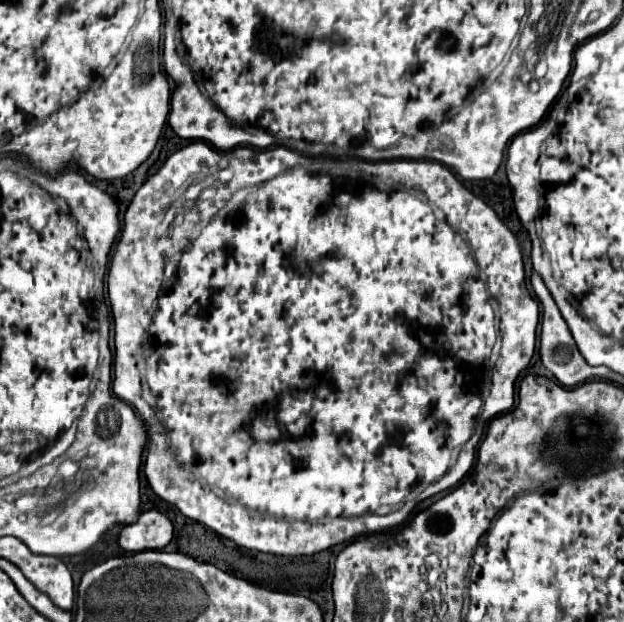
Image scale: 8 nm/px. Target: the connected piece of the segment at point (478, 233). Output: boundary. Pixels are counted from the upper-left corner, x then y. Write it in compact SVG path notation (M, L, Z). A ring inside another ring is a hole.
M195 140L195 141L193 141L193 142L191 142L191 143L190 143L190 144L189 144L189 145L187 145L187 146L186 146L186 147L184 147L184 148L182 148L182 149L180 149L180 150L178 150L178 151L177 151L177 152L175 152L175 153L174 153L174 154L172 154L172 155L171 155L171 156L169 156L169 158L168 158L168 159L167 159L167 160L166 160L166 162L165 162L165 163L164 163L164 165L163 165L163 166L162 166L162 167L161 167L161 168L160 168L160 169L159 169L159 171L157 171L157 173L155 173L155 174L154 174L154 175L151 175L151 176L150 176L150 177L149 177L149 178L148 178L148 179L147 179L147 181L145 181L145 183L144 183L144 184L143 184L143 185L142 185L142 186L141 186L141 188L140 188L140 189L139 189L139 190L138 190L138 191L137 191L137 193L135 193L135 197L133 197L133 201L131 201L131 205L129 205L129 207L127 207L127 213L125 213L125 225L123 225L123 231L121 231L121 239L119 239L119 243L117 243L117 249L115 249L115 253L113 253L113 259L111 259L111 267L109 267L109 277L107 277L107 291L109 291L109 303L111 303L111 315L113 315L113 323L115 323L115 379L113 379L113 393L115 393L115 395L117 395L117 397L119 397L119 399L123 399L123 401L125 401L125 403L129 403L129 405L131 405L131 407L135 407L135 411L137 411L137 413L139 413L139 417L141 417L141 419L143 419L143 421L145 421L145 425L147 425L147 435L149 435L149 443L147 443L147 461L145 461L145 475L147 475L147 481L149 481L149 485L151 485L151 489L153 489L153 491L155 491L155 493L157 493L157 495L159 495L159 497L161 497L161 499L163 499L163 501L167 501L167 503L171 503L171 505L175 505L175 507L177 507L177 509L179 509L179 511L181 511L181 513L183 513L183 515L185 515L185 517L189 517L189 519L193 519L193 521L197 521L197 523L203 523L203 525L207 525L207 527L209 527L209 529L213 529L213 531L215 531L215 533L219 533L219 535L223 535L223 537L227 537L227 539L231 539L231 541L235 541L235 543L237 543L237 545L239 545L239 547L245 547L245 549L253 549L253 551L263 551L263 553L273 553L273 555L313 555L313 553L319 553L319 551L325 551L325 549L329 549L329 547L333 547L333 545L337 545L337 543L343 543L343 541L353 541L353 539L357 539L357 537L361 537L361 535L369 535L369 533L377 533L377 531L383 531L383 529L393 529L393 527L400 527L400 526L402 526L402 525L403 525L403 524L405 524L405 522L407 522L407 521L408 521L408 520L409 520L409 519L410 519L410 517L411 517L411 516L412 516L412 513L413 513L413 507L415 507L415 505L417 505L417 503L419 503L419 501L423 501L423 499L427 499L427 498L429 498L429 497L431 497L431 496L434 496L434 495L436 495L436 494L437 494L437 493L439 493L439 491L445 491L445 490L447 490L447 489L452 489L452 488L454 488L454 487L455 487L455 486L457 486L457 485L458 485L458 484L459 484L459 483L460 483L460 481L462 481L462 480L463 480L463 479L464 479L464 477L465 477L465 476L466 476L466 475L467 475L467 474L468 474L468 472L469 472L469 467L471 467L471 463L473 463L473 449L475 449L475 445L477 445L477 443L467 443L467 447L463 447L463 451L459 451L459 449L461 449L461 445L465 445L465 441L468 441L468 440L469 440L469 439L470 439L470 438L471 438L471 437L472 437L472 435L473 435L473 434L474 434L474 433L476 433L476 432L477 432L477 435L484 435L484 431L485 431L485 425L486 425L486 423L487 423L487 422L489 422L489 421L490 421L490 420L491 420L491 419L492 419L492 418L494 418L494 417L496 417L496 416L498 416L498 415L499 415L499 414L502 414L502 413L505 413L505 412L506 412L506 411L509 411L509 409L511 409L511 407L513 407L513 401L515 401L515 379L517 379L517 375L519 375L519 373L521 373L521 371L523 371L523 369L525 369L525 367L527 367L527 365L529 365L529 361L531 361L531 357L533 357L533 355L534 355L534 353L535 353L535 349L536 349L536 345L537 345L537 335L536 335L536 331L537 331L537 325L538 325L538 323L539 323L539 307L537 307L537 300L535 300L535 299L534 299L534 298L533 298L533 297L531 297L531 295L530 295L530 294L529 294L529 291L527 291L527 287L525 287L525 277L523 277L523 259L521 259L521 249L519 249L519 243L517 243L517 239L515 239L515 235L513 235L513 233L511 233L511 231L509 231L509 229L507 229L507 225L505 225L505 223L503 223L503 221L501 221L501 219L499 219L499 217L497 217L497 213L495 213L495 211L493 211L493 209L491 209L491 207L489 207L489 205L487 205L487 203L483 203L483 201L481 201L481 199L479 199L479 197L477 197L477 196L476 196L476 195L475 195L475 194L474 194L474 193L473 193L473 192L472 192L472 191L470 191L470 190L469 190L469 189L467 189L467 188L466 188L466 187L465 187L465 186L464 186L464 185L463 185L463 183L462 183L462 182L461 182L461 181L460 181L460 180L459 180L459 179L458 179L458 178L457 178L457 177L456 177L456 176L455 176L455 174L454 174L454 173L453 173L453 172L452 172L452 171L451 171L451 170L450 170L450 168L448 168L448 167L447 167L447 166L445 166L445 165L441 165L441 163L435 163L435 161L417 161L417 163L415 163L415 161L407 161L407 159L397 159L397 160L387 160L387 161L365 161L365 160L361 160L361 159L359 159L359 160L357 160L357 161L356 161L356 162L354 162L354 161L353 161L353 159L349 159L349 160L347 160L347 159L346 159L346 160L341 160L341 159L333 159L333 158L330 158L330 157L325 157L325 156L324 156L324 163L323 163L323 156L319 156L319 157L310 157L310 156L306 156L306 155L303 155L303 154L301 154L301 153L298 153L298 152L297 152L297 151L294 151L294 150L291 150L291 149L285 149L285 147L273 147L273 149L255 149L255 148L252 148L252 147L237 147L237 148L235 148L235 149L232 149L232 150L229 150L229 151L226 151L226 152L221 152L221 151L218 151L218 150L216 150L216 149L214 149L214 148L213 148L213 147L211 147L211 148L210 148L210 146L209 146L209 144L208 144L208 143L206 143L206 142L204 142L204 141L202 141L202 140ZM231 201L232 201L232 203L234 203L234 202L235 202L235 209L233 209L233 210L232 210L232 213L231 213L231 215L227 215L227 217L225 217L225 219L213 219L213 221L211 221L211 223L209 223L209 225L207 225L207 224L208 224L208 221L209 221L209 220L211 220L211 219L212 219L212 217L213 217L213 216L214 216L214 215L215 215L215 214L217 214L217 213L218 213L218 212L219 212L219 211L220 211L220 210L221 210L221 209L223 209L223 208L224 208L224 207L226 207L226 206L227 206L227 204L229 204L229 203L230 203L230 202L231 202ZM192 241L193 241L193 243L191 243L191 245L189 245L189 247L187 247L187 255L183 255L183 257L181 257L181 256L182 256L182 252L183 252L183 250L184 250L184 249L185 249L185 248L186 248L186 246L187 246L187 243L189 243L189 242L192 242ZM176 271L177 271L177 281L175 281L175 285L173 285L173 287L171 287L171 291L169 291L169 293L167 293L167 295L163 295L163 297L159 297L159 289L161 289L161 281L162 281L162 285L170 285L170 283L171 283L171 280L173 280L173 277L174 277L174 275L175 275L175 273L176 273ZM257 321L261 321L261 327L259 327L259 329L255 329L255 323L257 323ZM139 360L145 360L145 365L147 365L147 373L145 373L145 379L147 379L147 385L149 385L149 389L151 389L151 393L153 393L153 397L155 397L155 403L157 403L157 405L155 405L155 409L157 409L157 415L159 415L159 421L161 421L161 423L163 423L163 425L165 425L165 431L167 431L167 435L155 435L155 419L157 419L157 415L155 415L155 411L153 411L153 407L151 407L151 405L149 405L149 403L147 403L147 401L145 401L145 399L143 399L143 385L141 385L141 371L139 371L139 367L137 367L137 365L139 365ZM259 447L261 447L261 449L265 449L265 447L267 447L267 451L261 451L261 453L259 453L259 455L257 455L257 449L259 449Z

